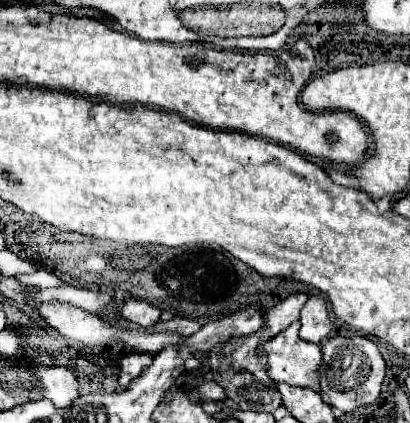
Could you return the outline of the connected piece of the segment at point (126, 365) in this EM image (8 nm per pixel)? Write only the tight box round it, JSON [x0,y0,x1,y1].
[118,352,152,388]

